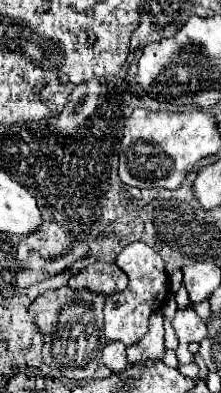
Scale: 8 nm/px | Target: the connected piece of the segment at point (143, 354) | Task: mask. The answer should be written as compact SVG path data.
M153 311L151 313L151 319L149 319L149 331L147 335L127 347L127 359L129 363L139 363L139 361L157 361L157 359L163 359L165 355L165 333L163 333L163 317L161 317L161 311Z

